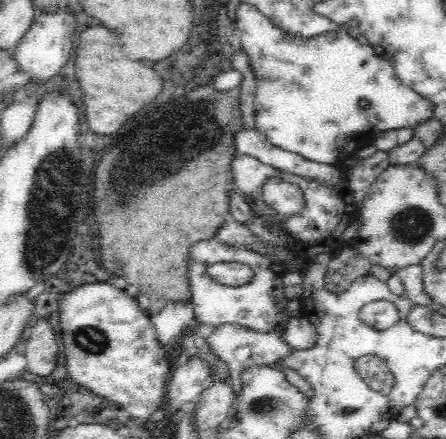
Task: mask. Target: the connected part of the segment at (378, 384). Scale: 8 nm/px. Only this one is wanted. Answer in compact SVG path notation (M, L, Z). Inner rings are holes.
M375 356L360 357L355 363L355 370L370 388L384 395L396 386L392 371Z

